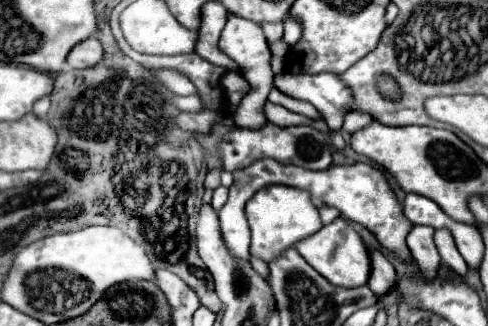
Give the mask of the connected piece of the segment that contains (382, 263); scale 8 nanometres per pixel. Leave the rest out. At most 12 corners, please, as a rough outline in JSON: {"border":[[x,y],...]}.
{"border":[[371,250],[369,286],[379,298],[397,284],[397,272],[381,252]]}

